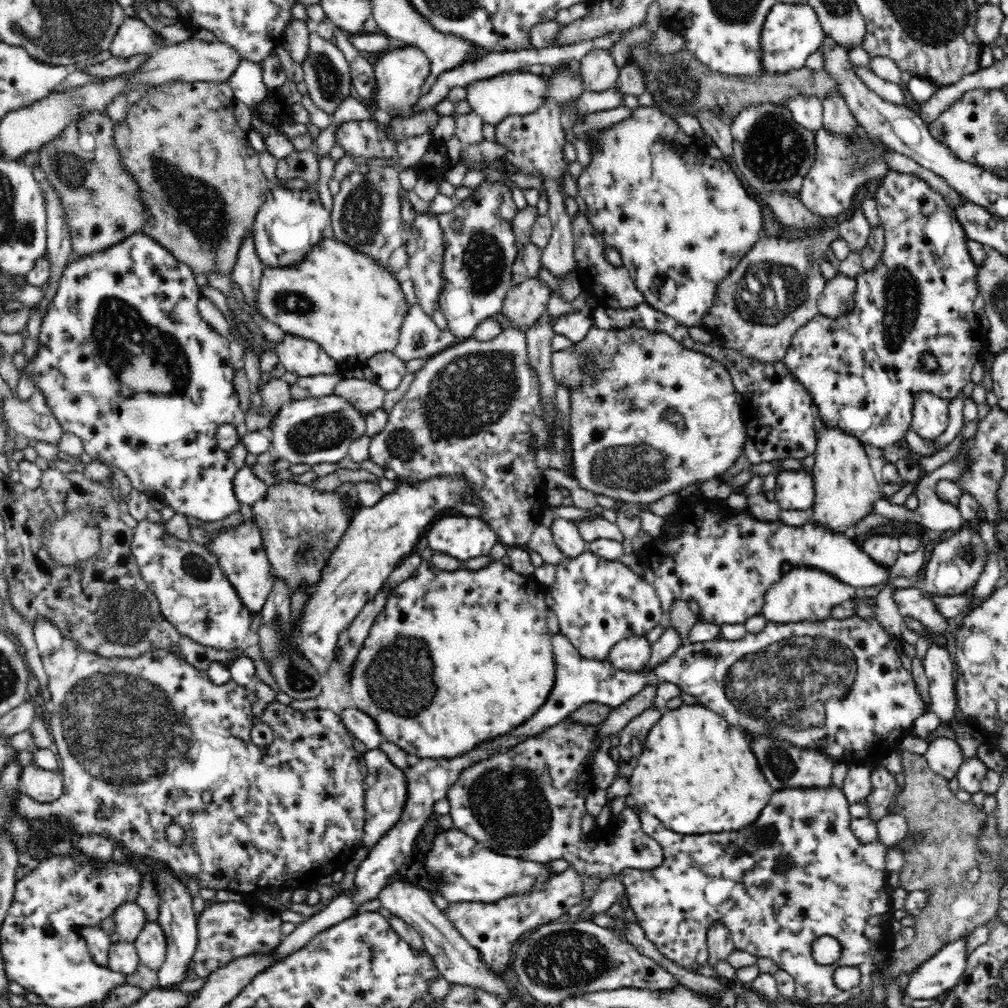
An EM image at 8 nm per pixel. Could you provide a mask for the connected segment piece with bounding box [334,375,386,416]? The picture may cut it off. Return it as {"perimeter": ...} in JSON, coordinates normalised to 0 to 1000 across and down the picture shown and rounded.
{"perimeter":[[[340,372],[332,381],[331,390],[347,397],[355,405],[357,413],[378,405],[383,393],[383,388],[373,380]]]}

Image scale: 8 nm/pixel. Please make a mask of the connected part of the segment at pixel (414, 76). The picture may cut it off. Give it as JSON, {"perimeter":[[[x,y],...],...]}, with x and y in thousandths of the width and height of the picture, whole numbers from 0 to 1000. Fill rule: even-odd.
{"perimeter":[[[403,45],[392,46],[392,49],[378,54],[379,60],[373,64],[375,91],[373,101],[377,107],[399,107],[399,103],[407,103],[413,97],[413,91],[421,84],[428,72],[428,63],[423,54],[415,48]]]}

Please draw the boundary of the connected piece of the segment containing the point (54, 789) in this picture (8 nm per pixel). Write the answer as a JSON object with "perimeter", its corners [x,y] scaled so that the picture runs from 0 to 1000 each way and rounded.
{"perimeter":[[[36,760],[23,762],[20,777],[23,788],[39,797],[49,797],[60,792],[63,786],[63,770]]]}

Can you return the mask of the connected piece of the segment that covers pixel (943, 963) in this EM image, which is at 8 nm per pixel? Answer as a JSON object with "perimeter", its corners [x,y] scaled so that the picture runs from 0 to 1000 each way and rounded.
{"perimeter":[[[956,932],[938,937],[903,965],[902,974],[895,984],[896,993],[929,992],[949,977],[950,969],[957,964],[958,958]]]}

